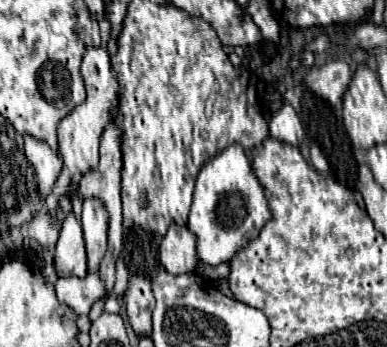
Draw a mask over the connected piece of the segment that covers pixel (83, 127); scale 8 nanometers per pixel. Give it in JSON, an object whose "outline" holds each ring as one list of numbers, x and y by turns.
{"outline":[[91,47,85,53,81,75,85,79,87,99,83,101,83,105,77,105,75,109,71,109,71,113,67,113,67,117,63,117,63,121,59,123,59,155,63,157,63,171,51,195,45,201,51,213,55,213,57,199,61,195,73,195,77,191,77,183,83,177,83,173,87,173,89,169,95,169,99,161,99,139,111,120,109,109,112,109,113,103,117,101,115,97,119,91,119,83,115,81,115,71,111,69,111,57,105,47]]}

